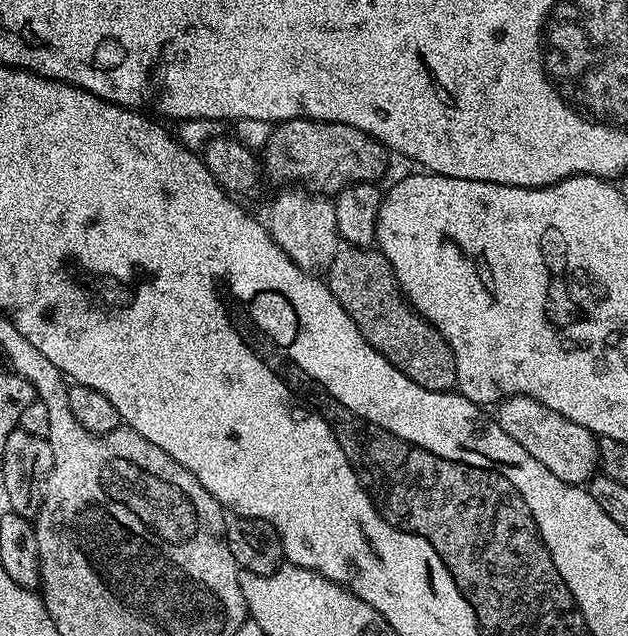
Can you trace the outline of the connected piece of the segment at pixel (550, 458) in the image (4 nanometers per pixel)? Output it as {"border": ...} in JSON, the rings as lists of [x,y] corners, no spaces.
{"border":[[[512,395],[498,402],[497,409],[501,431],[505,431],[509,439],[521,443],[521,447],[525,447],[525,451],[529,451],[529,455],[533,455],[541,467],[549,467],[557,479],[566,485],[582,486],[596,476],[599,469],[599,443],[595,434],[581,427],[581,423],[573,423],[573,419],[557,415],[557,411],[545,407],[537,399],[522,395]]]}

